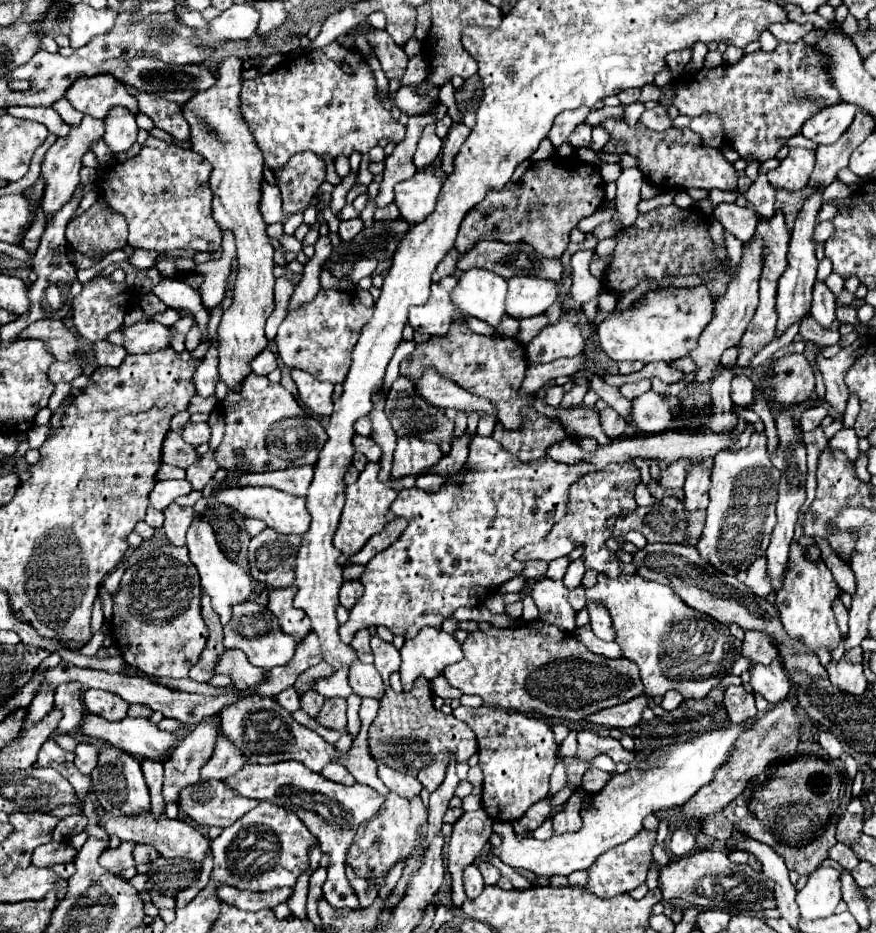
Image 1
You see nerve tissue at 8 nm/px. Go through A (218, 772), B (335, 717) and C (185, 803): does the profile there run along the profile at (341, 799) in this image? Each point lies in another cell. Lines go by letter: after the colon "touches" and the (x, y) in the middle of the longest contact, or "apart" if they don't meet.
A: touches (237, 771)
B: apart
C: touches (239, 793)

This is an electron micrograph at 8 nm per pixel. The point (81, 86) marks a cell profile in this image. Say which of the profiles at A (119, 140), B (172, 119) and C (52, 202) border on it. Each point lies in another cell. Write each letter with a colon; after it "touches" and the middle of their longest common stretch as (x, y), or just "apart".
A: touches (121, 106)
B: touches (134, 98)
C: touches (94, 117)

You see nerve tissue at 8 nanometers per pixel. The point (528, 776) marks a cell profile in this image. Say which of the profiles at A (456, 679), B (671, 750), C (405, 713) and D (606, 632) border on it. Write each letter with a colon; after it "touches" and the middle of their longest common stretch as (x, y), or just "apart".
A: touches (505, 709)
B: touches (503, 821)
C: touches (469, 728)
D: apart

